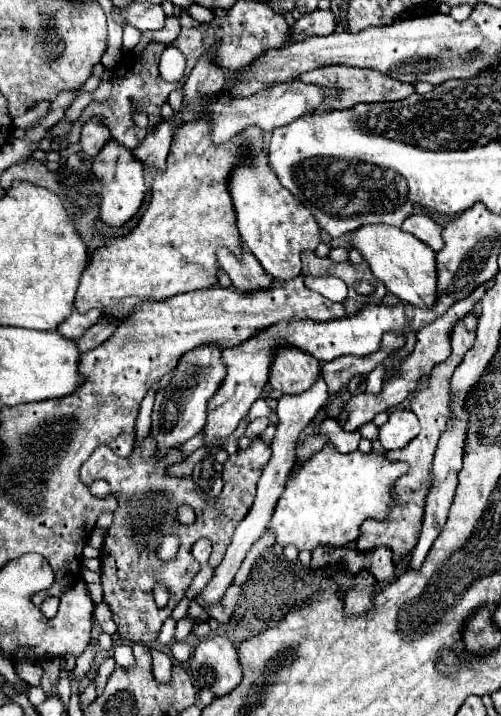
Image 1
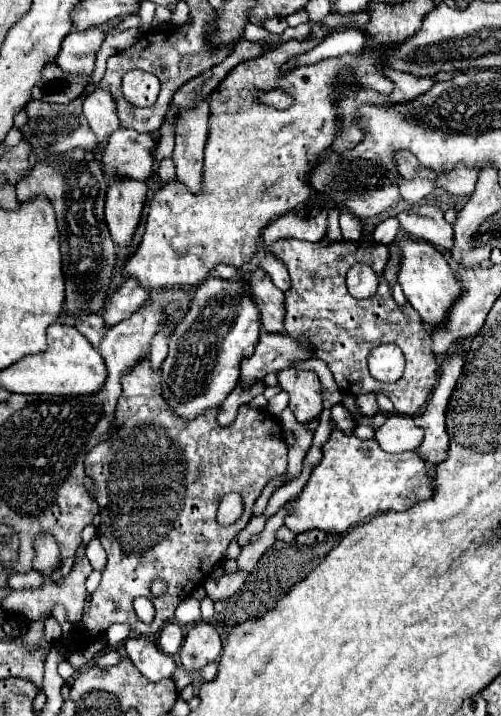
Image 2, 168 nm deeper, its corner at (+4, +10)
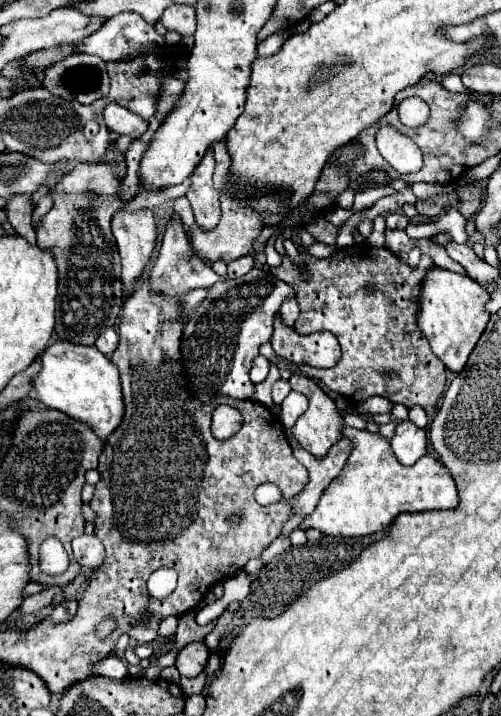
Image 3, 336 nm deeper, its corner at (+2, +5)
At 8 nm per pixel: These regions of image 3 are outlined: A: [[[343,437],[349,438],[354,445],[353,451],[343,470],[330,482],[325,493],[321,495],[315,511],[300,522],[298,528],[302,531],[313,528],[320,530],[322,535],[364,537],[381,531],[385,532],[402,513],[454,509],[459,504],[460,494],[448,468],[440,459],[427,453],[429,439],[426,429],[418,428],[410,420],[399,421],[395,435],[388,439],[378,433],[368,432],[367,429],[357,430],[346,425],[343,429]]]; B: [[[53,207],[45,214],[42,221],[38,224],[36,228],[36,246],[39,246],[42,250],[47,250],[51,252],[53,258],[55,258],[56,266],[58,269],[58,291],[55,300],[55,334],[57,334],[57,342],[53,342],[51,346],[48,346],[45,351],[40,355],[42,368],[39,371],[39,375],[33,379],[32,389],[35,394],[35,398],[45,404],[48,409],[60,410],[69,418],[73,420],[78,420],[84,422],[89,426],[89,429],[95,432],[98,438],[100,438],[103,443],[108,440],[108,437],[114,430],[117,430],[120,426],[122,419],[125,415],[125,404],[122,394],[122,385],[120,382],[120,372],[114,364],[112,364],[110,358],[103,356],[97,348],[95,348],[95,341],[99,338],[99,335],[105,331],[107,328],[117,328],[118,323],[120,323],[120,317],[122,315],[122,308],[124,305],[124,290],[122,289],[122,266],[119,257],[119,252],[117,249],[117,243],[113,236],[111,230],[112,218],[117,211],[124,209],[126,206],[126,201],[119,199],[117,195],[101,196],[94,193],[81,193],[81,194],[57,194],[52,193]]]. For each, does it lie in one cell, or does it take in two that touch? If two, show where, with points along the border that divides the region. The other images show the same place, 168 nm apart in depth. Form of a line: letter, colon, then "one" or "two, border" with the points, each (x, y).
A: two, border (390, 439), (389, 443), (392, 452), (403, 464), (409, 465), (426, 453)
B: two, border (58, 340), (82, 345), (93, 345)

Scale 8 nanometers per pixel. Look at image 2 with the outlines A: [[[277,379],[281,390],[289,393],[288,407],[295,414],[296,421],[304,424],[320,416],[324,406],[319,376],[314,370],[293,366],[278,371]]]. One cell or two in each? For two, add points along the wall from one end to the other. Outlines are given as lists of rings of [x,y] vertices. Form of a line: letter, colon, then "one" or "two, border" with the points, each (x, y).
A: one

